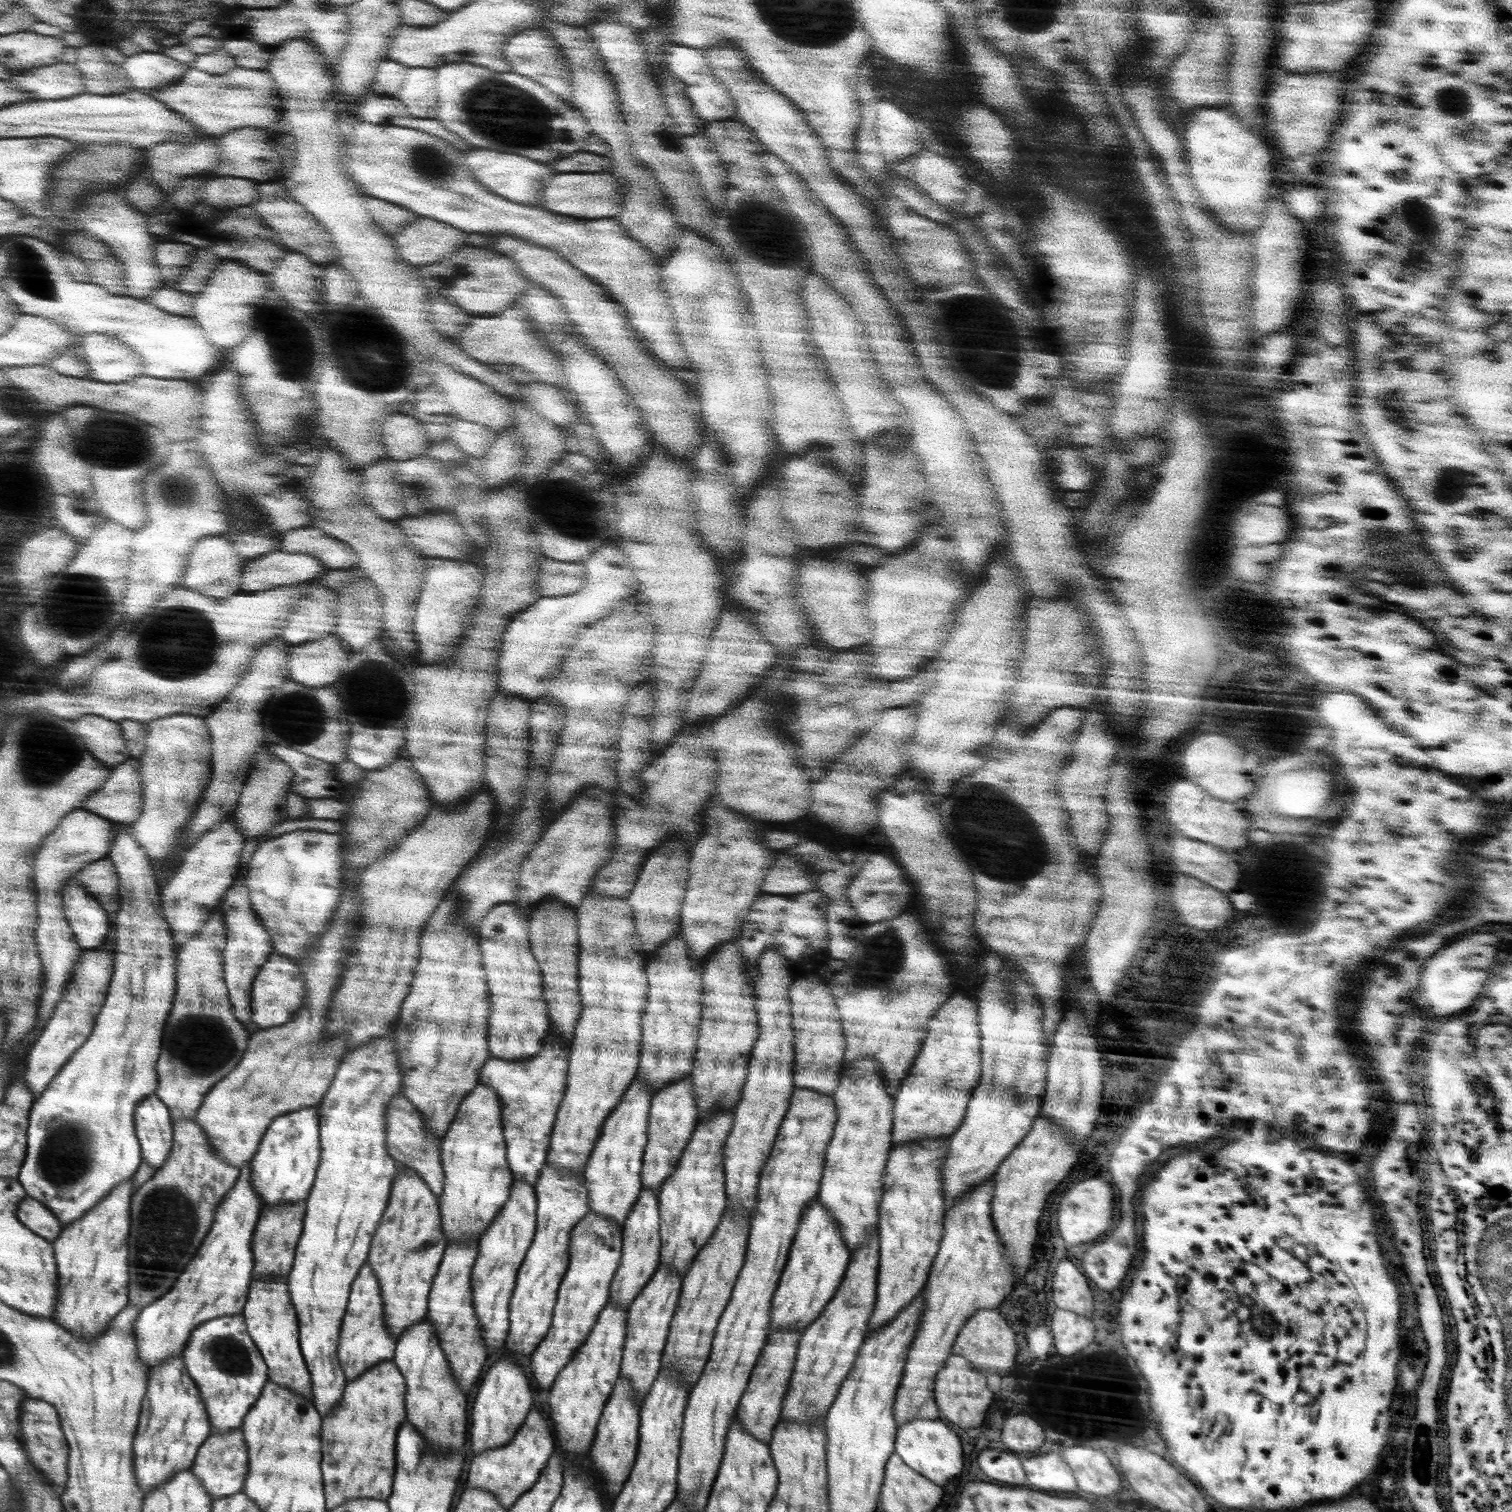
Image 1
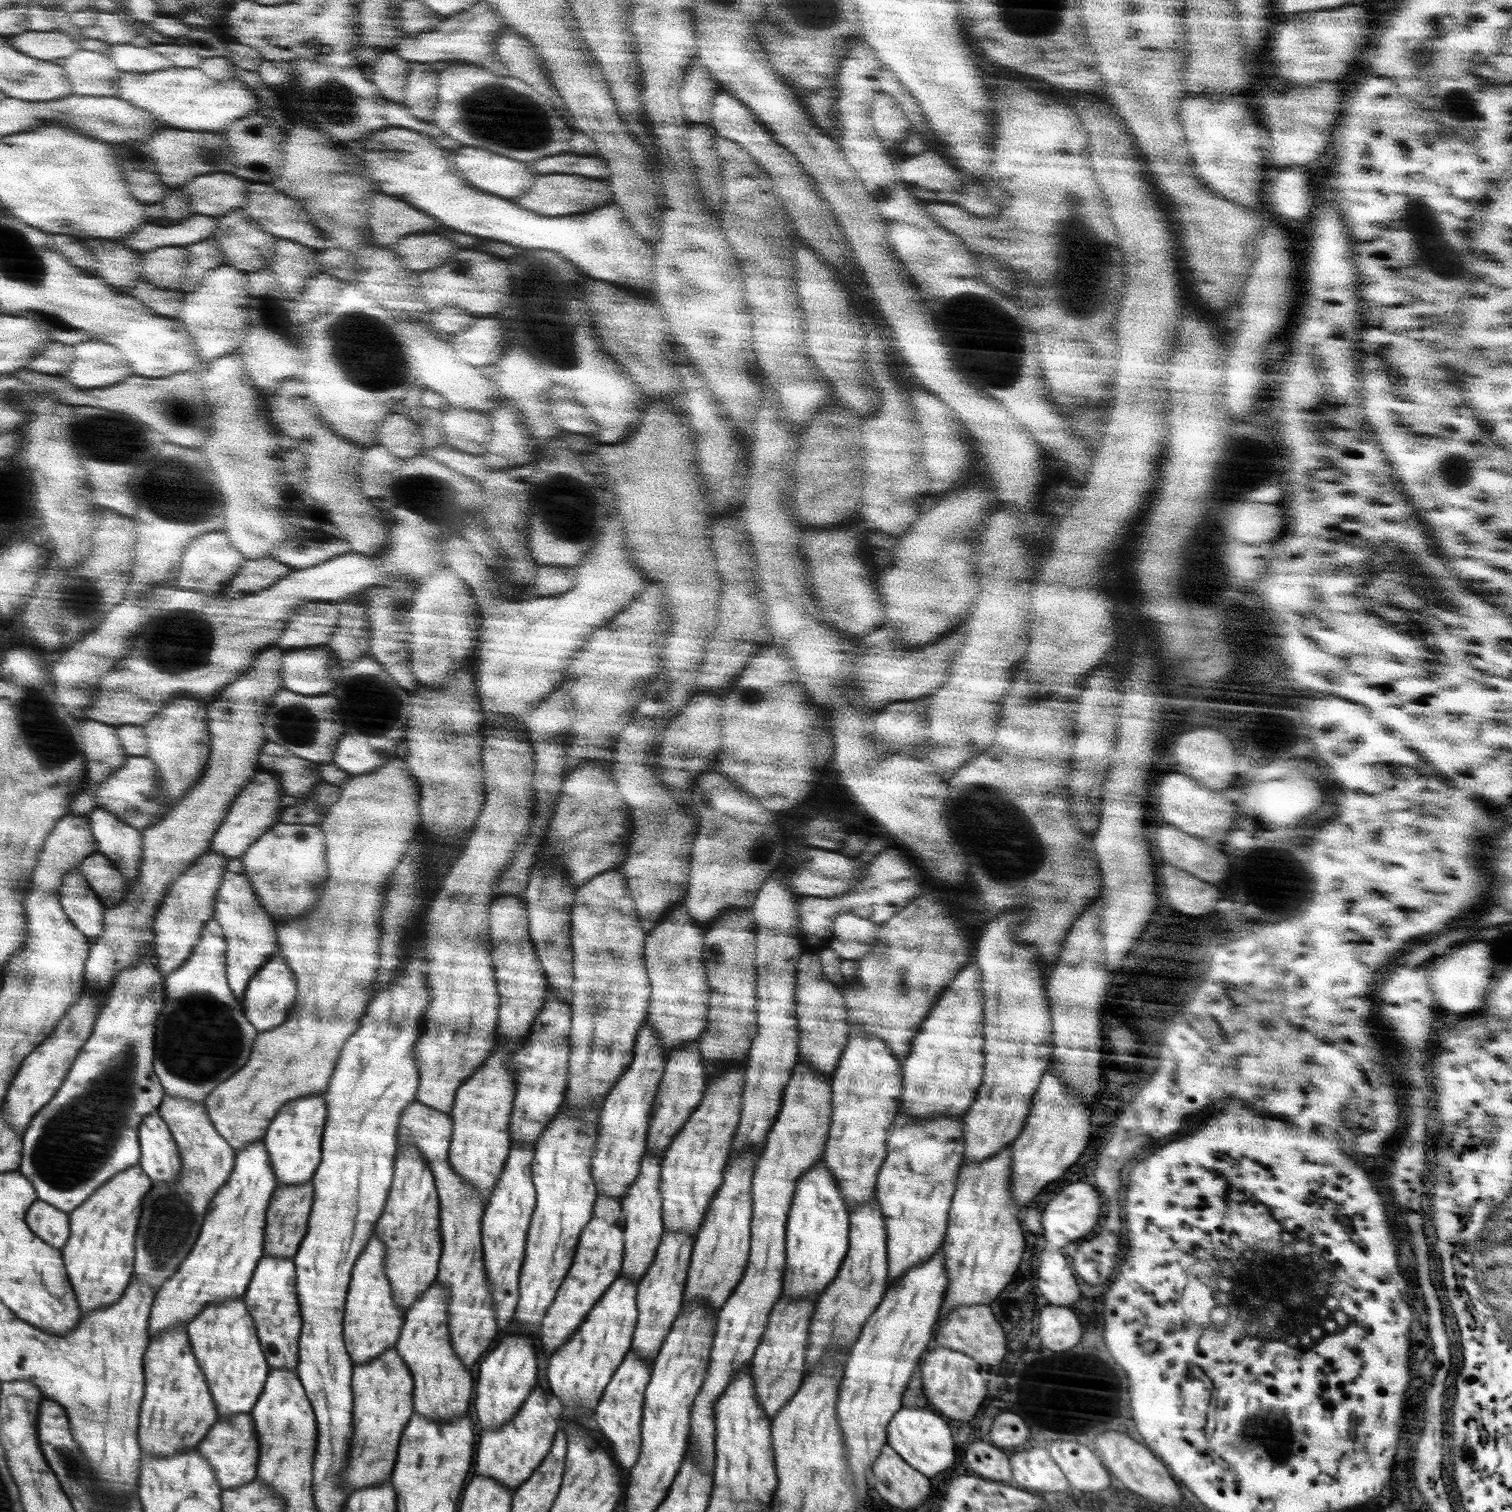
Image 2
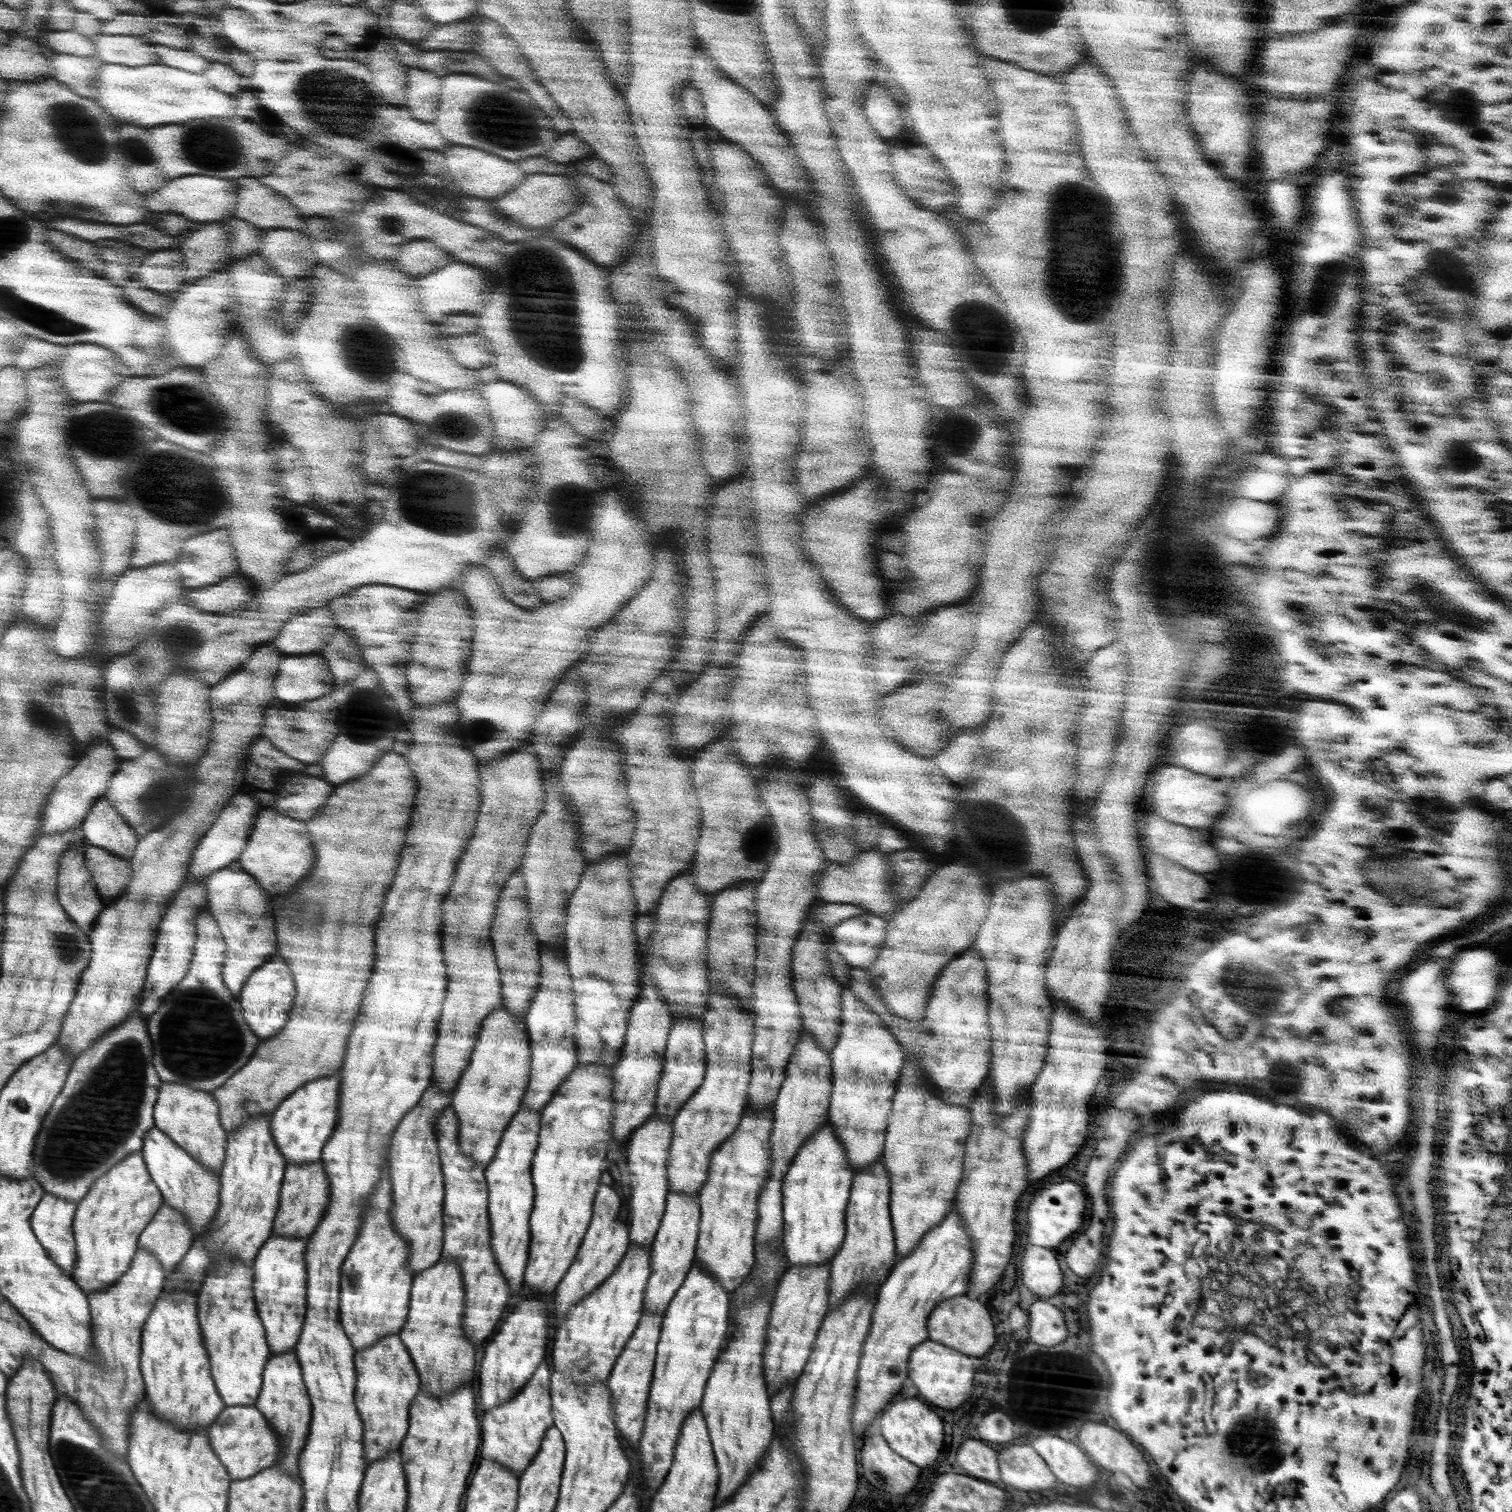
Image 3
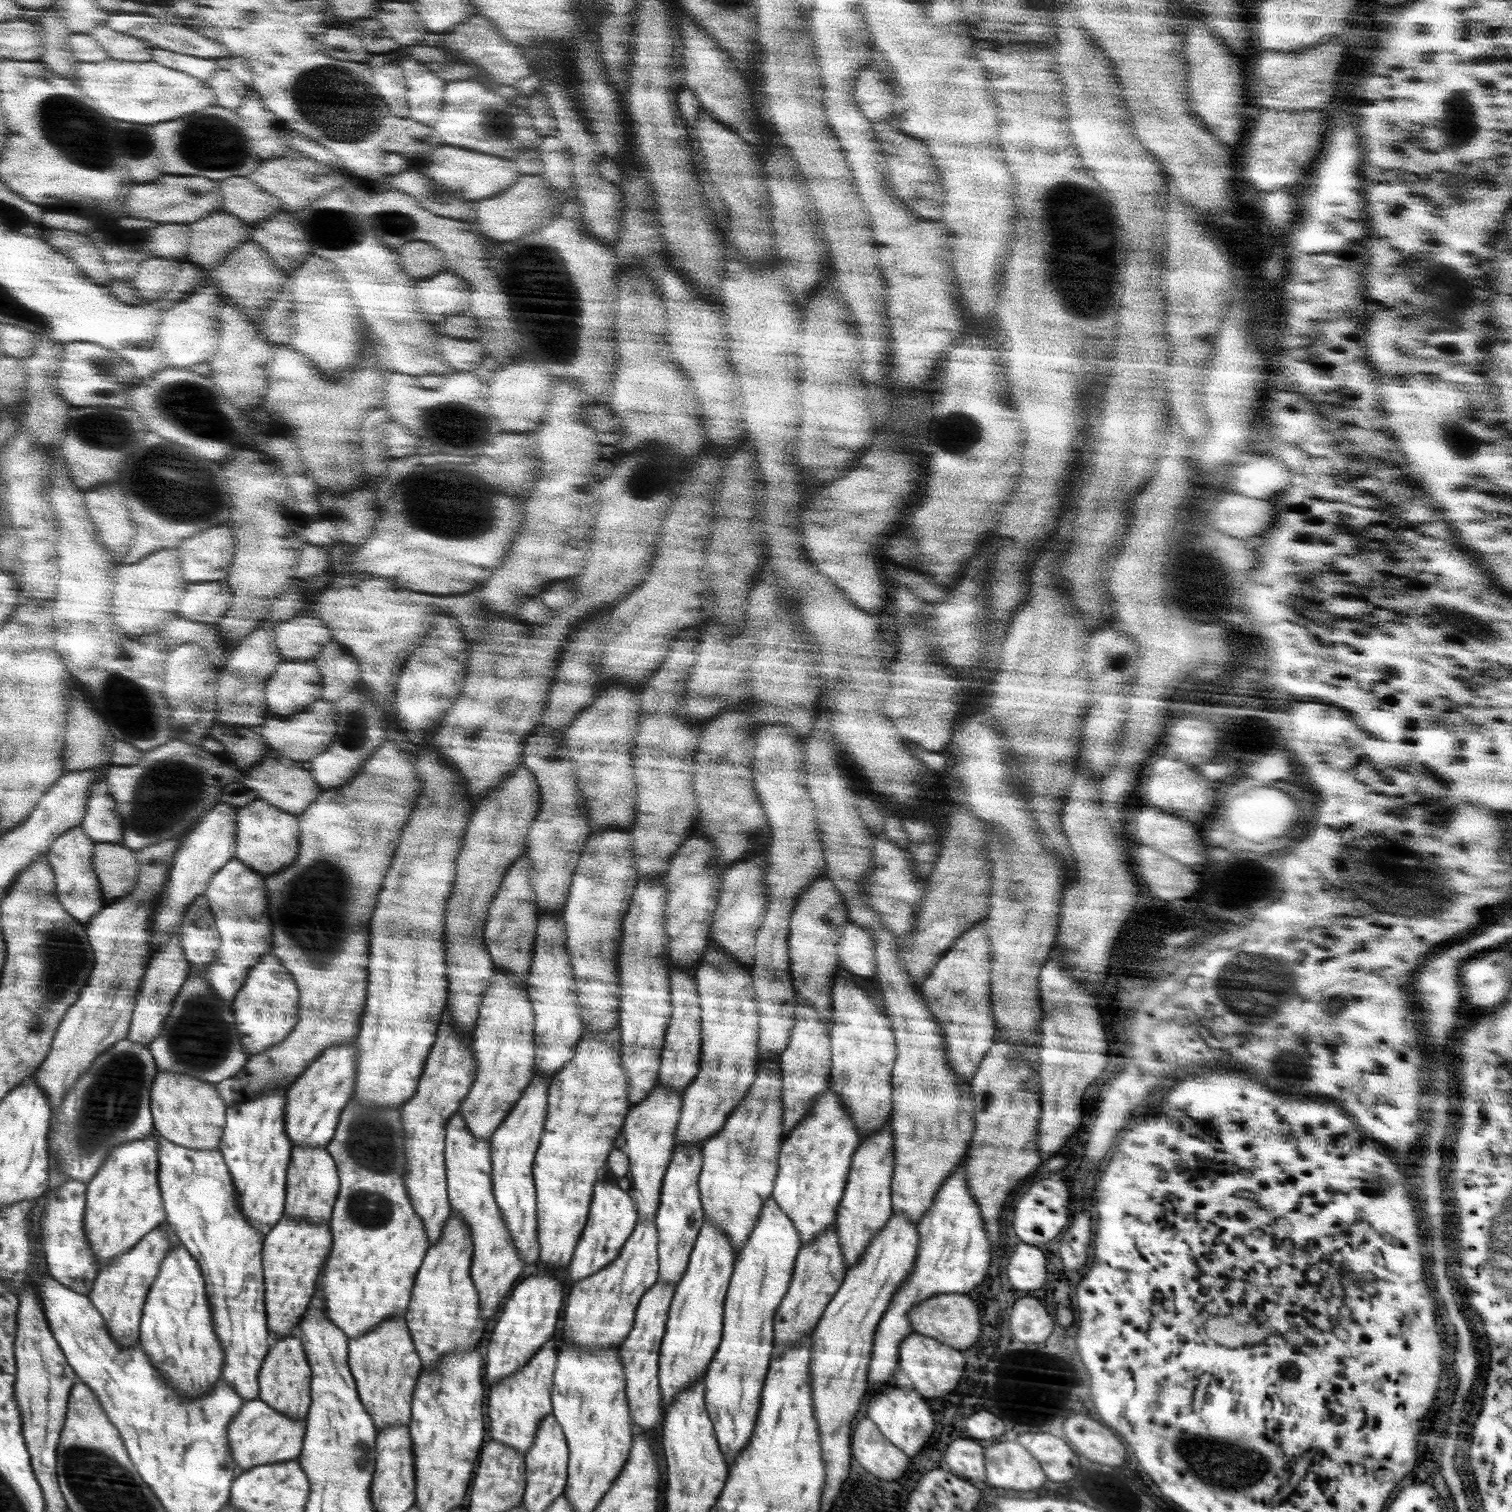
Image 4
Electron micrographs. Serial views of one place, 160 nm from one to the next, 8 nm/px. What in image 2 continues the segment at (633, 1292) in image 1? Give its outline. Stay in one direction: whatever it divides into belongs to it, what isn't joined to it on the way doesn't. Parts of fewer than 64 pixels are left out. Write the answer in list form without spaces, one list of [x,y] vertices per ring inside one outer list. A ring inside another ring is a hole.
[[[647,1149],[641,1162],[641,1175],[636,1183],[628,1188],[626,1196],[622,1197],[622,1212],[626,1216],[625,1262],[622,1274],[628,1280],[639,1282],[654,1263],[655,1255],[662,1243],[662,1194],[659,1187],[661,1182],[661,1164],[664,1157],[652,1154]]]

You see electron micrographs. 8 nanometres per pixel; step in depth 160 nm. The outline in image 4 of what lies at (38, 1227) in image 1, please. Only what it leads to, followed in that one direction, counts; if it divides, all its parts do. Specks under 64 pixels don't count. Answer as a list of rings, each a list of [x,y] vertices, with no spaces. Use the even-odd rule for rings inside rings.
[[[71,1180],[50,1196],[45,1210],[46,1218],[42,1224],[44,1230],[42,1230],[41,1237],[47,1253],[49,1270],[53,1277],[62,1284],[67,1284],[68,1288],[72,1288],[74,1292],[80,1292],[86,1296],[91,1296],[102,1270],[93,1245],[89,1241],[88,1233],[86,1233],[89,1186],[90,1184],[84,1180]]]

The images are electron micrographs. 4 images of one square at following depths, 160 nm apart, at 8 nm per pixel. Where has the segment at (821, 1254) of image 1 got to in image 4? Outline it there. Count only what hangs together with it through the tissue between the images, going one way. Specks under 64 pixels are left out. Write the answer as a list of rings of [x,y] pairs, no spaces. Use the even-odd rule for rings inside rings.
[[[829,1086],[815,1100],[812,1111],[795,1125],[795,1130],[782,1142],[780,1170],[772,1196],[782,1212],[797,1226],[801,1244],[811,1242],[825,1230],[836,1226],[837,1208],[852,1168],[853,1155],[861,1141],[849,1109],[843,1104],[841,1096]]]

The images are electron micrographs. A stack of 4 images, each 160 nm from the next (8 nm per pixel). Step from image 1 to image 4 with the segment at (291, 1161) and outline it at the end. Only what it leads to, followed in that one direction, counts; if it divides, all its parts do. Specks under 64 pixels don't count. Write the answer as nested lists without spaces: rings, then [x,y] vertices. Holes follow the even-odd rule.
[[[337,1044],[327,1048],[286,1093],[284,1128],[294,1146],[326,1148],[334,1139],[341,1112],[356,1090],[357,1045]]]

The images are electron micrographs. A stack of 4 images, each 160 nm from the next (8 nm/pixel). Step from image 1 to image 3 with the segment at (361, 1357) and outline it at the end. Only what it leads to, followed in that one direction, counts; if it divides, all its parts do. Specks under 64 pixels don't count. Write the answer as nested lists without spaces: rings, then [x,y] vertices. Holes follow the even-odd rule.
[[[389,1142],[380,1167],[378,1185],[374,1187],[374,1193],[364,1201],[366,1205],[363,1205],[362,1228],[358,1229],[358,1239],[340,1269],[339,1317],[346,1336],[356,1350],[366,1350],[389,1334],[399,1334],[408,1322],[408,1298],[412,1298],[410,1286],[413,1286],[414,1274],[407,1266],[410,1262],[409,1241],[394,1229],[390,1146],[392,1144]]]

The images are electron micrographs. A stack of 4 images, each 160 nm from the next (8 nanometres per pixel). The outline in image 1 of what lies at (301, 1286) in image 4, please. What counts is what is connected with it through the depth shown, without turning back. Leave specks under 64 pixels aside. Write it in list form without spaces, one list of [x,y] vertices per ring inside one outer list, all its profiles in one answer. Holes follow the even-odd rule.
[[[265,1276],[253,1281],[249,1299],[241,1314],[245,1317],[248,1334],[259,1348],[266,1364],[269,1364],[270,1382],[281,1384],[308,1400],[313,1398],[311,1374],[299,1343],[299,1324],[296,1309],[292,1305],[287,1287],[287,1276]]]

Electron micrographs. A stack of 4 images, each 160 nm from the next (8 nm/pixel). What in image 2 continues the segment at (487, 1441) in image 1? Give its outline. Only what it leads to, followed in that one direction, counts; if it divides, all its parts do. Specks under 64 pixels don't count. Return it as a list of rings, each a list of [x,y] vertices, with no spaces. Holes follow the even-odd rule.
[[[520,1330],[520,1336],[507,1335],[500,1340],[490,1354],[485,1356],[481,1371],[477,1372],[477,1395],[474,1401],[476,1408],[475,1420],[480,1432],[495,1430],[513,1418],[517,1411],[526,1403],[534,1386],[536,1386],[536,1350],[534,1342],[526,1338],[528,1333]]]

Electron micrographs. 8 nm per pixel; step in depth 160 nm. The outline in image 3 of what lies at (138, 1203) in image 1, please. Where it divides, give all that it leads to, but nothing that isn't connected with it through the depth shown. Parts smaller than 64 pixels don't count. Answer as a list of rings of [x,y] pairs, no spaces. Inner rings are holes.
[[[163,1082],[153,1116],[156,1126],[162,1129],[162,1132],[186,1149],[186,1152],[192,1153],[194,1158],[206,1165],[210,1171],[221,1173],[226,1160],[224,1150],[228,1147],[228,1133],[222,1128],[220,1104],[212,1092],[188,1088],[185,1084]],[[164,1202],[142,1234],[140,1245],[156,1256],[169,1274],[185,1258],[193,1243],[192,1228],[182,1212]]]

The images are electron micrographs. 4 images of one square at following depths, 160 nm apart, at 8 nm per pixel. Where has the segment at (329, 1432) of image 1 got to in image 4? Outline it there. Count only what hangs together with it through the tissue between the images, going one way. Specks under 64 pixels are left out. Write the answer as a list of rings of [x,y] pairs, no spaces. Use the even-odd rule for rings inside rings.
[[[404,1314],[385,1320],[366,1335],[349,1339],[349,1364],[359,1399],[371,1413],[378,1435],[387,1426],[412,1421],[412,1400],[422,1374],[422,1365]]]

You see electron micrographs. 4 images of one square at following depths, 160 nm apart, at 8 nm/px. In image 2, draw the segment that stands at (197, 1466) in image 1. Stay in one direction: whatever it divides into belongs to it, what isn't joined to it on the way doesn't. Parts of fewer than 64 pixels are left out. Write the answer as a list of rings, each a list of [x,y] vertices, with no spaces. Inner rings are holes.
[[[250,1413],[220,1417],[196,1449],[213,1465],[223,1490],[238,1488],[256,1479],[257,1464],[260,1462],[260,1438]]]

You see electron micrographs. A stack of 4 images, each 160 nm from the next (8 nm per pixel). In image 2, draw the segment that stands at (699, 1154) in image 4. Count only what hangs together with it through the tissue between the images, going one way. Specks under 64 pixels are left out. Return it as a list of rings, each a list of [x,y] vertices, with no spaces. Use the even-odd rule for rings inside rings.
[[[666,1231],[655,1255],[654,1263],[637,1284],[637,1309],[640,1314],[637,1316],[637,1326],[633,1334],[632,1351],[644,1357],[643,1362],[652,1366],[679,1312],[682,1311],[694,1241],[694,1237],[688,1233]]]

